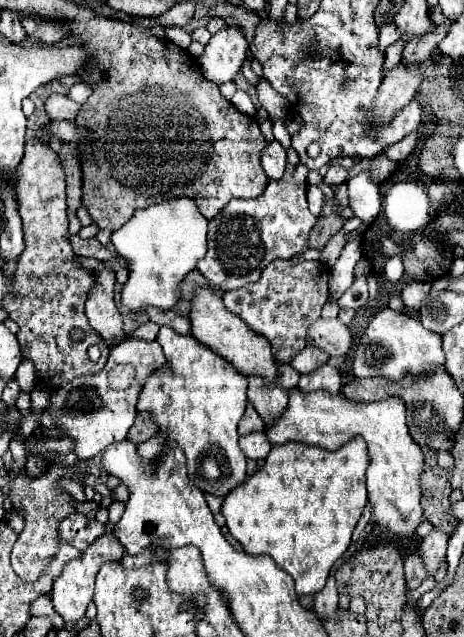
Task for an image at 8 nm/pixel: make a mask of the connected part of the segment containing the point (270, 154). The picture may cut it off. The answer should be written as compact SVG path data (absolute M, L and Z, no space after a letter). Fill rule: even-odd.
M276 140L268 142L268 146L262 150L260 162L270 180L280 180L286 166L286 150Z

